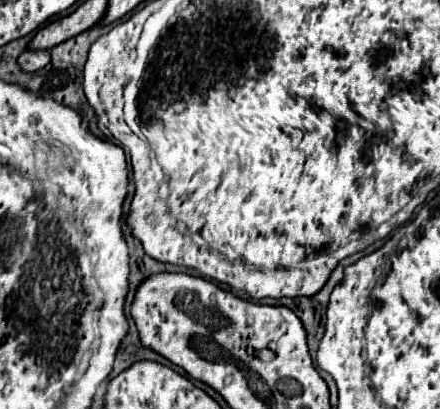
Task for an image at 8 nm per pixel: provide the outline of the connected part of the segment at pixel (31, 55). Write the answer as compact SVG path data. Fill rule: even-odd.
M29 49L19 57L21 69L27 69L27 73L33 73L35 69L43 69L51 61L51 53L47 49Z

